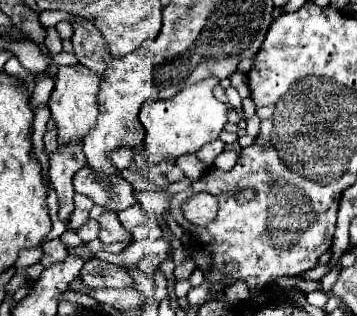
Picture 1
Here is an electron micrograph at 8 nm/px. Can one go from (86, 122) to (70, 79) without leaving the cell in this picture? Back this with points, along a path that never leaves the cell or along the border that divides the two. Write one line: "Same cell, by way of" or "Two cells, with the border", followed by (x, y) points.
Same cell, by way of (74, 109)

